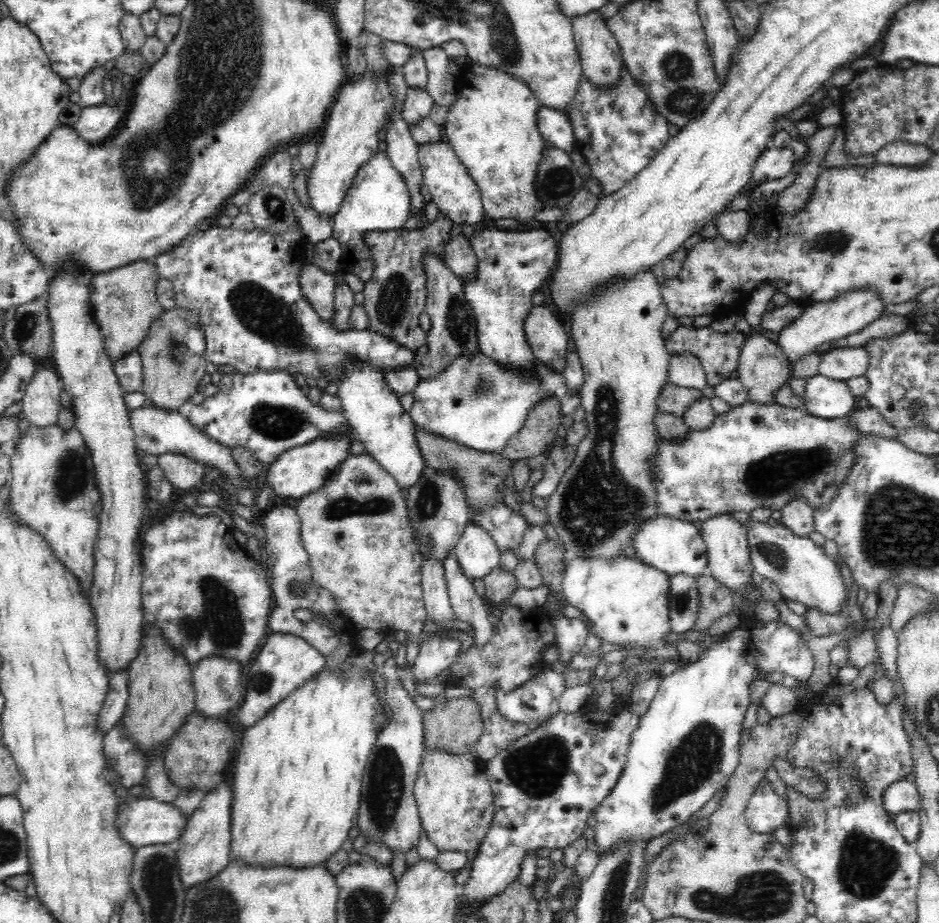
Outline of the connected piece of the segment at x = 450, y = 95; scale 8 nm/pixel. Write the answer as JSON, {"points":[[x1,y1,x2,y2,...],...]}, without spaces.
{"points":[[442,47,428,48,422,56,428,70,428,94,436,104,449,110,459,97,457,80,447,69,450,57]]}

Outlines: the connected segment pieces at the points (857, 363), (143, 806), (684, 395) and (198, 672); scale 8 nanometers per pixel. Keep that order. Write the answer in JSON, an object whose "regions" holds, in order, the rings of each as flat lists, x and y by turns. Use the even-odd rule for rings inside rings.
{"regions":[[[839,347,823,356,819,373,831,379,847,381,852,377,865,376,868,365,869,354,865,347]],[[132,796,128,804,122,806,122,810,118,812,118,823,116,823,117,829,121,834,121,837,129,842,134,848,138,846,150,846,150,844,171,844,176,846,182,831,188,823,189,818,182,813,182,810,176,808,172,803,159,802,154,798,140,797,136,799]],[[666,383,657,400,660,413,676,415,683,418,689,406,698,399,703,399,703,392,696,388,684,388]],[[210,654,196,662,192,671,192,684,196,692,196,710,204,717,223,718,231,708,240,704,243,687,241,684,243,667,237,660]]]}

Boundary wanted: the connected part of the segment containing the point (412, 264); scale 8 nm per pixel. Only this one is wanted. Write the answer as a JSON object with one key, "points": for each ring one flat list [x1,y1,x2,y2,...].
{"points":[[439,215,436,222,425,221,424,225,416,230,403,228,382,233,370,232,363,235,364,243,370,247,373,255,373,274,364,282,364,301,361,304,369,323,367,330,392,339,395,344,412,352,416,352,425,344,427,334,419,326,419,316,425,312,427,299,424,260,426,260,426,256,436,256,444,262,445,246,452,240,450,235,452,227,453,223,450,220]]}

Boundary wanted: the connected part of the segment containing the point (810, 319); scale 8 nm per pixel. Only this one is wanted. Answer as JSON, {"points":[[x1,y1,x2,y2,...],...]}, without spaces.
{"points":[[850,291,835,301,807,303,803,311,792,322,788,323,780,333,772,335,778,348,782,349,786,362,794,366,802,356,816,353,820,346,840,342,857,334,881,317,883,306,880,297,872,291]]}

